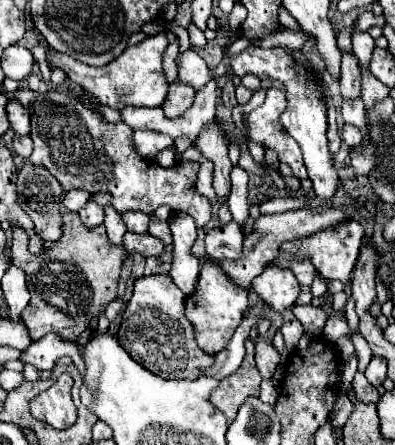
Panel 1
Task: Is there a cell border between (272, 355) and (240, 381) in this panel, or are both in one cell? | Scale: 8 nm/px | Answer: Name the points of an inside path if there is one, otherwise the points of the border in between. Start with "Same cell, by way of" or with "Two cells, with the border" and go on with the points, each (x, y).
Two cells, with the border (255, 342), (256, 367), (259, 369), (260, 375), (264, 379)

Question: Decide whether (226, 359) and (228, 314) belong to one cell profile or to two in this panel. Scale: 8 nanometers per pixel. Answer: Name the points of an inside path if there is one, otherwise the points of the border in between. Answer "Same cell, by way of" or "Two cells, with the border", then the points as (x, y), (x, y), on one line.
Two cells, with the border (214, 355), (217, 355), (223, 348), (227, 347), (235, 330), (247, 317), (250, 307)

